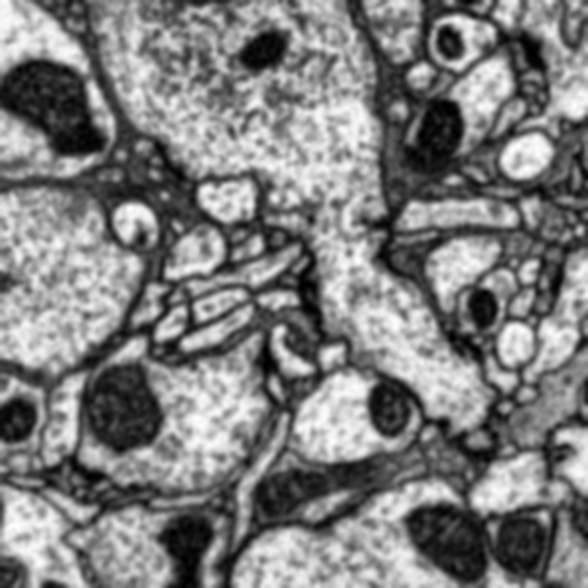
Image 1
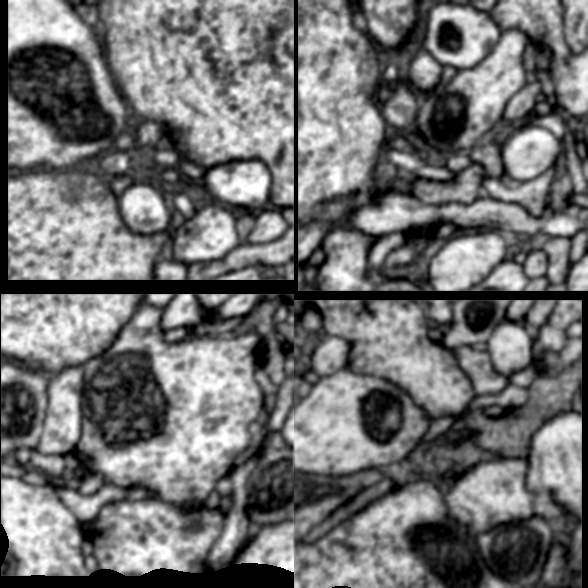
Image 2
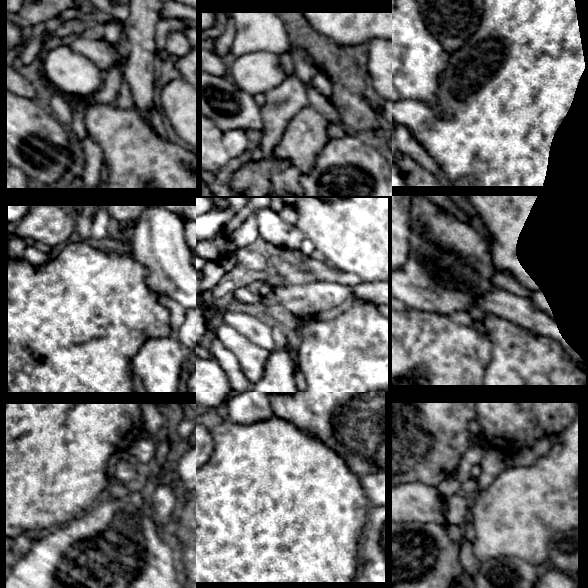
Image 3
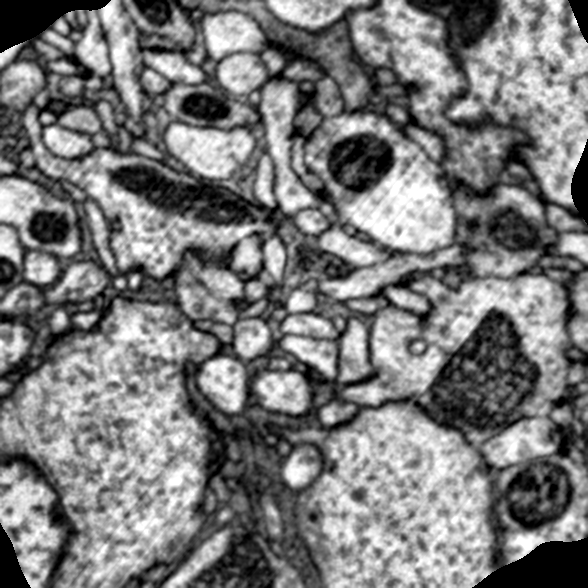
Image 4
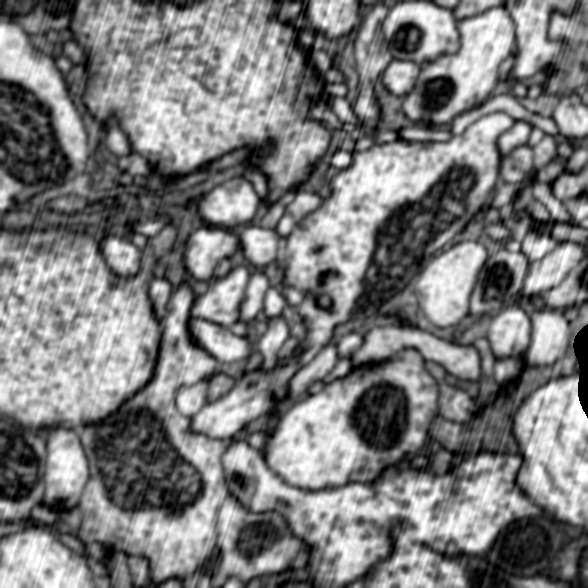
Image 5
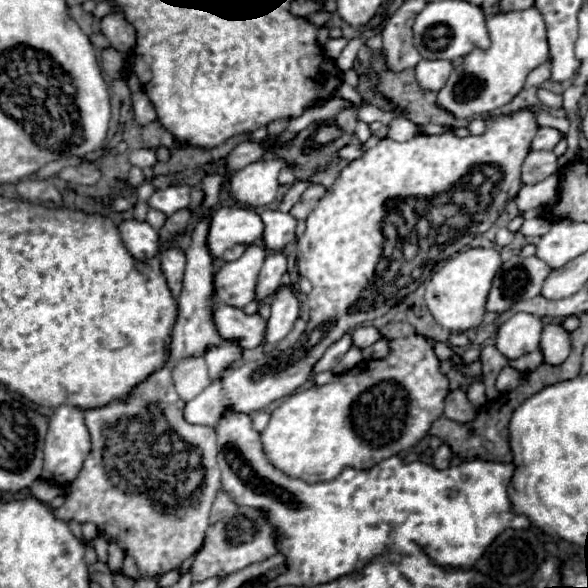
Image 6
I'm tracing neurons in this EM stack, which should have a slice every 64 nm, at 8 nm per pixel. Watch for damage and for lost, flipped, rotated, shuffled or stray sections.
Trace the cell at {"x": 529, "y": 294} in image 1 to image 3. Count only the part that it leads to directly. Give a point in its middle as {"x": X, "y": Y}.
{"x": 209, "y": 61}

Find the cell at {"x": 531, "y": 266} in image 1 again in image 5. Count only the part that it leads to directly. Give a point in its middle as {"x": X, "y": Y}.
{"x": 535, "y": 247}

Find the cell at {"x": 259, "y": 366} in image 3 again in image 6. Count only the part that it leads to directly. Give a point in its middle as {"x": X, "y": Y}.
{"x": 234, "y": 285}

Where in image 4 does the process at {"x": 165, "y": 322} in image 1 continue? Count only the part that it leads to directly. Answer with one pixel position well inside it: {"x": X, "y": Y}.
{"x": 354, "y": 346}

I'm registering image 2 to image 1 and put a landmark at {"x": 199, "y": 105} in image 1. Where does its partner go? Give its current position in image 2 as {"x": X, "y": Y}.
{"x": 206, "y": 91}

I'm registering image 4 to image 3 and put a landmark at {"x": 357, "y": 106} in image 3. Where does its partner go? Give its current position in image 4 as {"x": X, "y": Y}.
{"x": 348, "y": 78}

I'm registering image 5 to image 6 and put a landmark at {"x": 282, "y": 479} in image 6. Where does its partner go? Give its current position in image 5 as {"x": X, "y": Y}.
{"x": 285, "y": 490}

